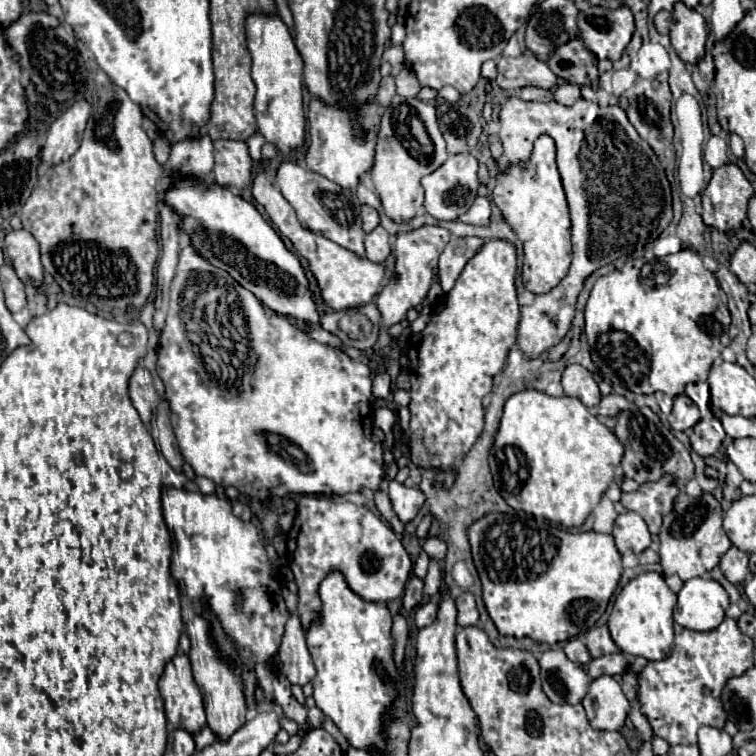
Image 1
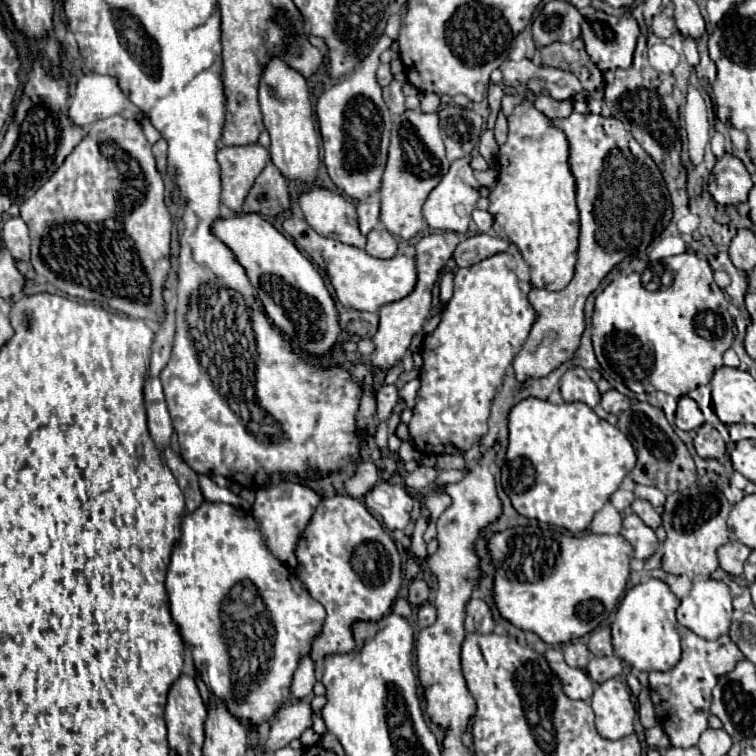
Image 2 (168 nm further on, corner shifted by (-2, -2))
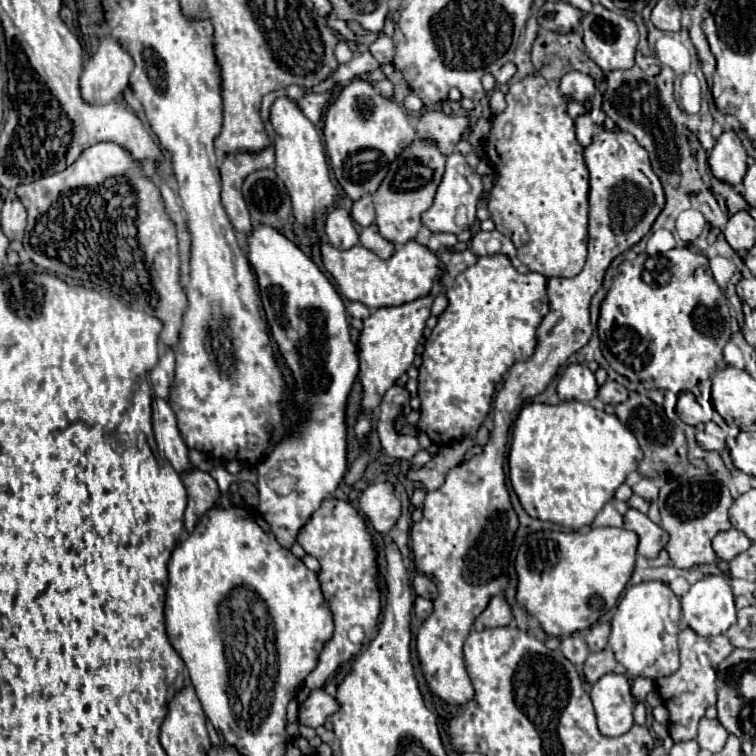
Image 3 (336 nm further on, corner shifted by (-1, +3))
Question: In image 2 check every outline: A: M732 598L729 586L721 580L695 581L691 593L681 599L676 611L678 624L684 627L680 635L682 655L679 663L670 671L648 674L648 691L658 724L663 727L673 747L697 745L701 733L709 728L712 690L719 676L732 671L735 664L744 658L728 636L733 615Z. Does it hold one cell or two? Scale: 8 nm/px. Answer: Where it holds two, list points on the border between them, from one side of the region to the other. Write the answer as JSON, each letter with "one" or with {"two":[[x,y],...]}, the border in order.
{"A":{"two":[[684,628],[689,628],[709,640],[722,634],[727,634]]}}

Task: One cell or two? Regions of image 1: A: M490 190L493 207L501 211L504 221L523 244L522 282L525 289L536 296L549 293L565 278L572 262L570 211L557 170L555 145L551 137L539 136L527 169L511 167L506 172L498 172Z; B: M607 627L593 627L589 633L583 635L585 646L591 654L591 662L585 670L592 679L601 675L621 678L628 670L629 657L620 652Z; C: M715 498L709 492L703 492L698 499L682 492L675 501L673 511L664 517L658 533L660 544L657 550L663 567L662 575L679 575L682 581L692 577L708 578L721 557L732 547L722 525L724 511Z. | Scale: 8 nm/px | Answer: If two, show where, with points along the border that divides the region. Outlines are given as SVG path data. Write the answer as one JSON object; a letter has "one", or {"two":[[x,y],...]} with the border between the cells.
{"A":"one","B":{"two":[[619,652],[611,652],[591,658]]},"C":"one"}

